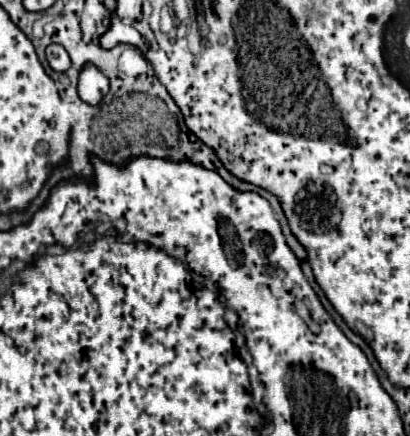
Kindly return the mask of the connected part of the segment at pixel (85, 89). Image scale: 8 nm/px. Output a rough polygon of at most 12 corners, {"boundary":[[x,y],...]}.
{"boundary":[[95,66],[79,78],[81,100],[95,106],[109,92],[109,80]]}

